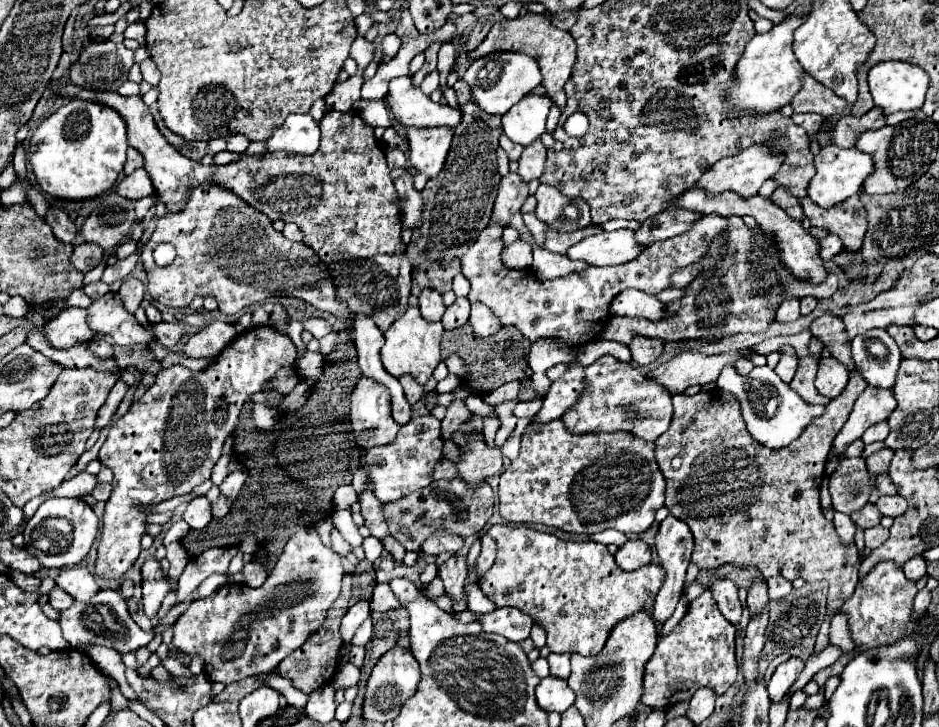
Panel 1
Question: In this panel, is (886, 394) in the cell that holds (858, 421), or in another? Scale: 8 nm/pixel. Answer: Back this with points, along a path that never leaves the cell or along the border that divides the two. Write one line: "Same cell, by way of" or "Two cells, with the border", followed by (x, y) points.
Same cell, by way of (860, 415), (875, 407)

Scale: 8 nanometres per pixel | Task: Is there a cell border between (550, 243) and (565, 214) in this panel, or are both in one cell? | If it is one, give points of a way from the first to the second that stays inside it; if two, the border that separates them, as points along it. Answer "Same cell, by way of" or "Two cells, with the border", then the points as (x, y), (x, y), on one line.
Two cells, with the border (546, 224), (555, 227), (556, 231), (561, 232), (574, 232), (577, 230), (584, 230), (586, 227), (589, 227), (593, 224)

